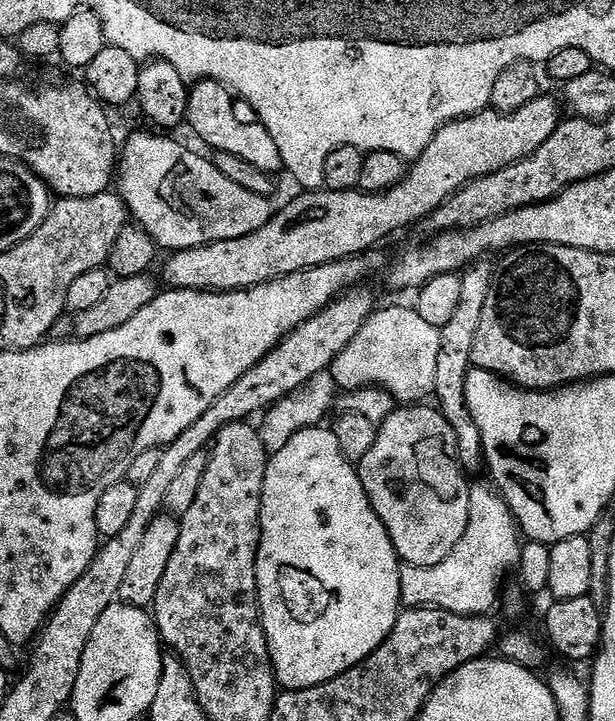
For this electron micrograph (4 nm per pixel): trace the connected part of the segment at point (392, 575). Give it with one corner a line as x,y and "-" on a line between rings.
321,426
302,430
302,434
294,434
284,449
271,453
266,482
262,490
262,514
260,515
260,549
256,559
256,577
258,578
258,598
260,599
260,621
266,634
268,653
272,659
272,671
276,673
276,682
281,689
297,692
303,688
322,686
351,668
359,668
360,664
371,652
378,650
382,642
394,630
394,622
402,611
400,599
400,570
402,561
397,556
390,534
386,526
378,518
370,498
360,481
357,465
342,454
342,446
338,446
338,438
334,438
331,427

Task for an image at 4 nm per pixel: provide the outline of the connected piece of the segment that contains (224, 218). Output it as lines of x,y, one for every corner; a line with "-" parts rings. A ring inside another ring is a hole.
136,132
125,144
123,141
118,156
118,195
124,201
129,217
144,228
150,238
154,238
157,249
168,248
169,253
185,252
187,248
226,242
230,238
246,238
246,234
254,234
270,222
274,205
269,197
242,190
242,186
230,182
230,178
226,178
209,157
207,160
191,152
186,145
171,140
168,137
171,135
148,132

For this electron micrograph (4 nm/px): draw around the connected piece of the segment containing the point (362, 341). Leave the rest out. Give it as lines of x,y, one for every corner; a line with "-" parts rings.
388,306
375,309
370,318
363,324
358,334
350,342
344,355
339,361
332,365
330,371
336,378
336,387
341,393
358,392
367,387
377,386
388,392
393,401
404,406
416,406
427,401
434,390
434,373
436,372
438,359
438,338
439,328
430,326
426,318
422,318
415,307
409,306

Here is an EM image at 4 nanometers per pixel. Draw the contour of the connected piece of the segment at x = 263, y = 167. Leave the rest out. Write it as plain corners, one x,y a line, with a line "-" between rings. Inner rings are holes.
202,80
191,85
188,93
188,118
187,127
192,127
192,132
204,144
212,147
213,153
225,152
226,154
234,154
234,158
242,158
242,162
250,162
250,166
256,167
257,170
267,172
269,174
278,174
284,172
284,163
282,162
282,154
278,154
278,146
274,146
274,138
270,138
268,131
264,129
264,125
259,122
251,122
240,120
240,116
236,113
236,108
232,105
234,96
225,85
218,83
217,80

